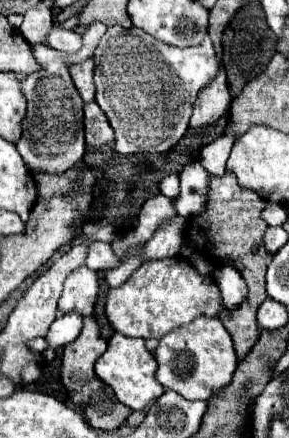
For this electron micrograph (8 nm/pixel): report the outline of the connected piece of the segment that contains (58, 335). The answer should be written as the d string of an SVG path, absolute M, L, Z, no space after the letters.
M75 311L75 313L65 313L63 317L57 317L45 337L49 341L49 349L43 355L47 355L49 359L55 357L55 349L75 341L79 337L81 329L83 329L83 315L81 313Z

